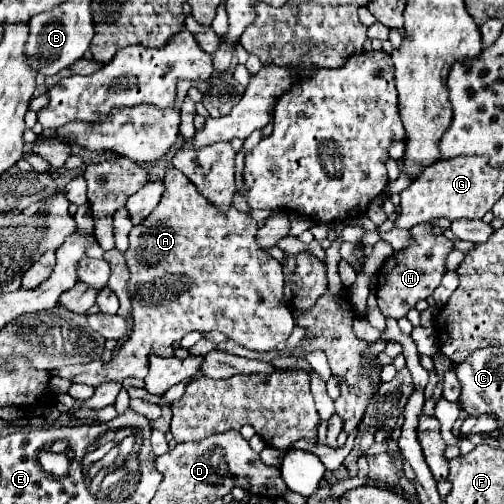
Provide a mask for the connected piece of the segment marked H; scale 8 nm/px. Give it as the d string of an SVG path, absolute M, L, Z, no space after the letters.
M422 223L422 225L416 225L414 229L410 229L410 235L412 235L410 245L402 251L390 255L382 263L382 267L378 271L376 295L378 295L378 307L384 317L394 317L394 319L406 317L406 313L420 299L430 297L434 293L434 289L440 285L442 275L446 273L446 255L454 249L454 245L442 233L434 235L432 227L434 227L432 223Z

